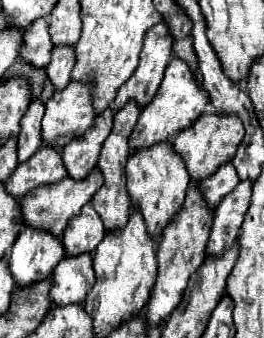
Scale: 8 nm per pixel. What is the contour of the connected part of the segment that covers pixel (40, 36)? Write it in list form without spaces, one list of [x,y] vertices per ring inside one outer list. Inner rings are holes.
[[[38,18],[38,22],[34,22],[34,26],[30,26],[30,30],[26,30],[26,36],[24,36],[24,46],[20,56],[38,68],[50,62],[50,50],[54,48],[48,30],[50,30],[48,20]]]

